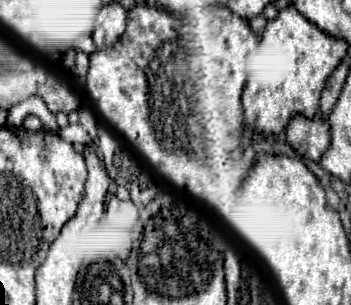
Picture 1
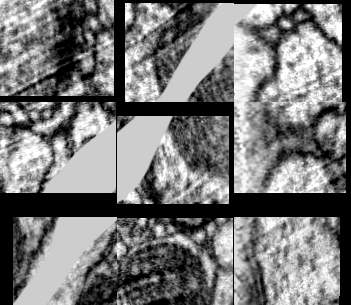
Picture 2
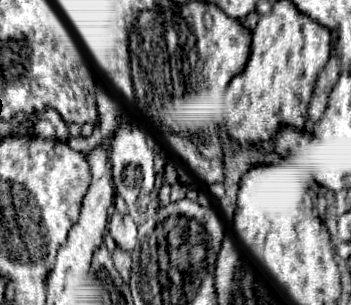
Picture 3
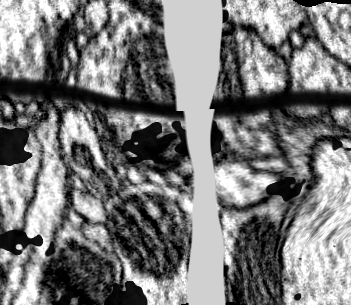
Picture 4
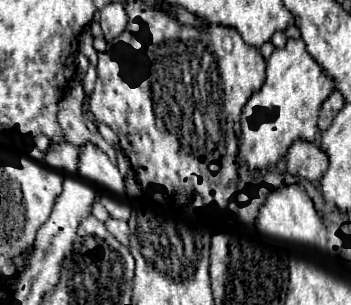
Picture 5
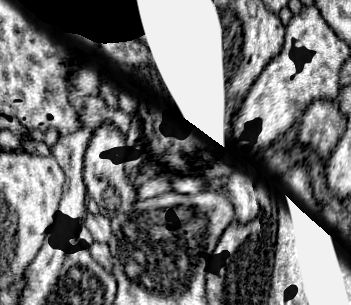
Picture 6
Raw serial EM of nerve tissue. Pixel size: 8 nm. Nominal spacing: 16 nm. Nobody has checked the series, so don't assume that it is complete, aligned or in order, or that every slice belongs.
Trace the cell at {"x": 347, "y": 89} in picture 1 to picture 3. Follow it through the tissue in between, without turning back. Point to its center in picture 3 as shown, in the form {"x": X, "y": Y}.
{"x": 345, "y": 131}

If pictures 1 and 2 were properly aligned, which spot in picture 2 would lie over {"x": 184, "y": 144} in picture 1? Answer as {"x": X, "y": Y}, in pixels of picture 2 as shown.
{"x": 207, "y": 159}

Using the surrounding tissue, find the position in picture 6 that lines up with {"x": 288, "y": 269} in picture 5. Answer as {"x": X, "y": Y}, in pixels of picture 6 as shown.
{"x": 272, "y": 272}

